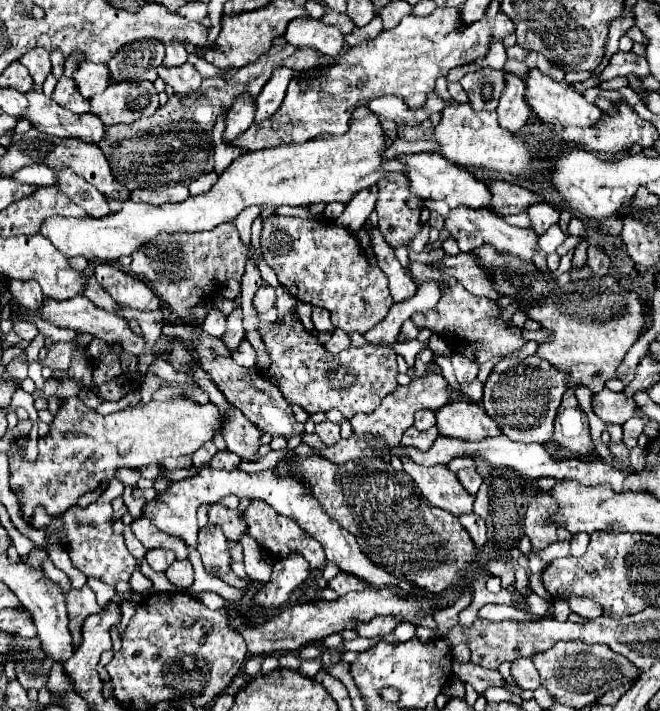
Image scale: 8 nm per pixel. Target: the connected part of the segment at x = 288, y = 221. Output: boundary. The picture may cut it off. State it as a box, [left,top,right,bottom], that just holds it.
[262,217,392,333]

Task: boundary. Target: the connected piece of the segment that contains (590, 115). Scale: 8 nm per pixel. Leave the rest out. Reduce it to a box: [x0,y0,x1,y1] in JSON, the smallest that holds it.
[526,69,604,127]

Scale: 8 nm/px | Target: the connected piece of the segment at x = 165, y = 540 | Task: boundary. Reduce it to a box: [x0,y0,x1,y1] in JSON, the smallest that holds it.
[132,517,188,559]

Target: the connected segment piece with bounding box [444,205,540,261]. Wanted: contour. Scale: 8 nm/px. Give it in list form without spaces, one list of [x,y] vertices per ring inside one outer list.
[[[460,205],[450,211],[450,217],[446,219],[444,229],[450,231],[450,235],[458,241],[460,251],[474,251],[474,247],[478,245],[492,245],[494,249],[498,249],[498,253],[510,253],[524,261],[532,261],[534,255],[540,251],[540,243],[538,243],[540,237],[532,229],[512,227],[488,209],[470,209]]]

